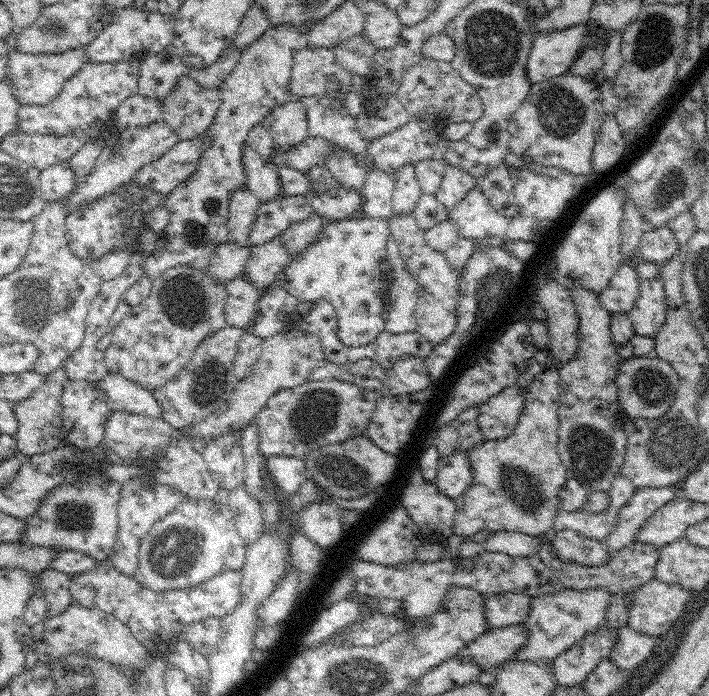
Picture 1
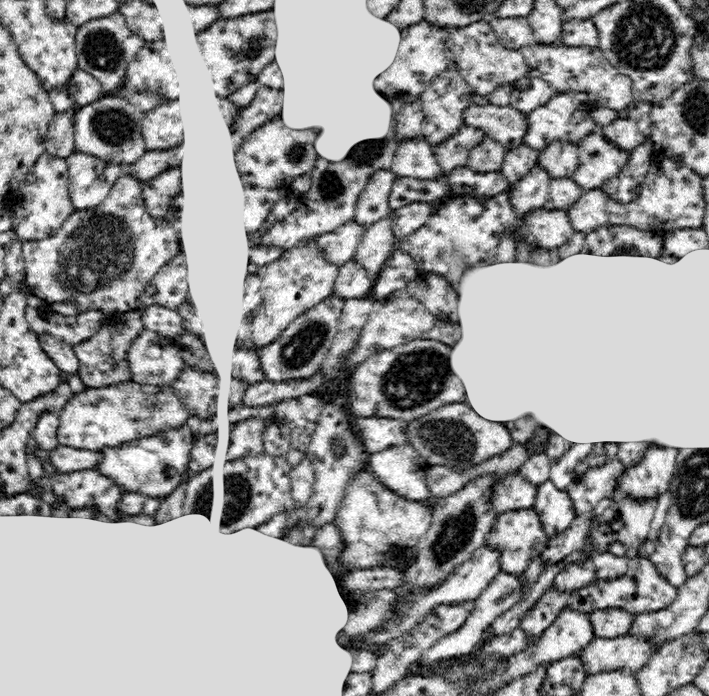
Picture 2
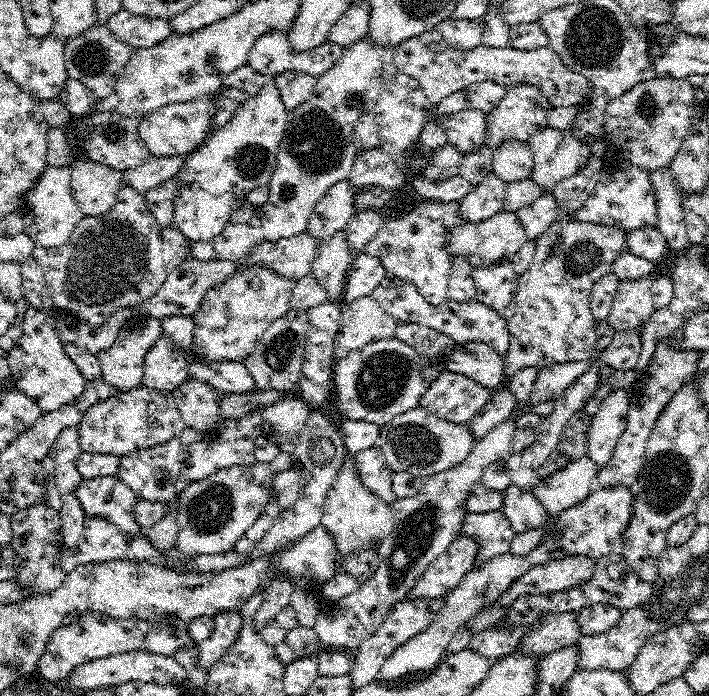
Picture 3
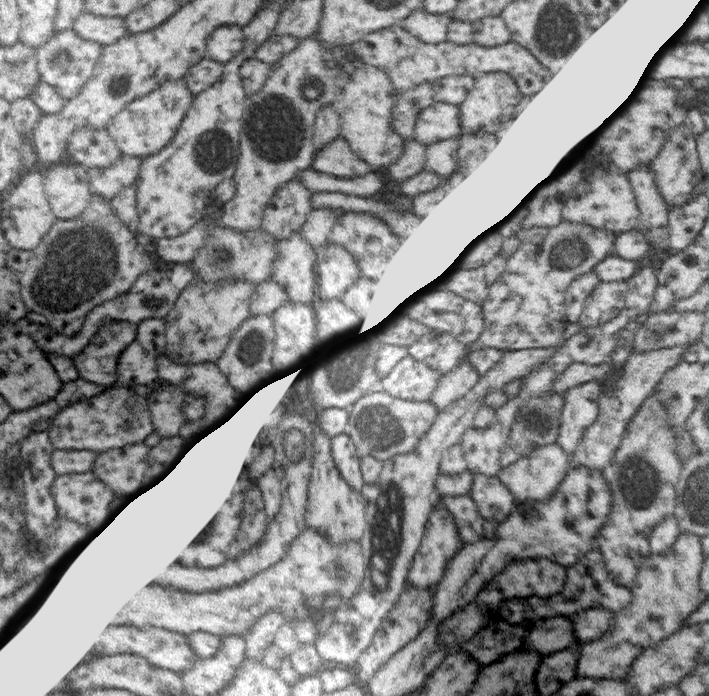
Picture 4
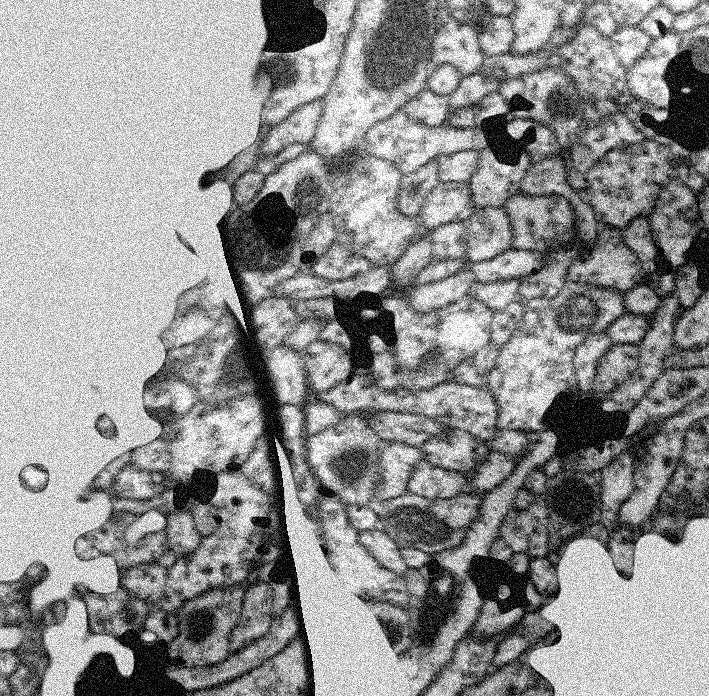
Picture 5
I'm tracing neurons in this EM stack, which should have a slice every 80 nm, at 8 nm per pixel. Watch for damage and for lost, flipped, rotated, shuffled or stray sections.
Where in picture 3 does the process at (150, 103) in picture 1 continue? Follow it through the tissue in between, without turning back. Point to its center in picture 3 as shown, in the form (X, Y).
(245, 84)

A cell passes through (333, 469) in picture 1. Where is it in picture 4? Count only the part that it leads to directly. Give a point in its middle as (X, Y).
(376, 423)

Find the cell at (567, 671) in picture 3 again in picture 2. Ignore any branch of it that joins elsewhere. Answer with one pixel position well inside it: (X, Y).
(563, 679)

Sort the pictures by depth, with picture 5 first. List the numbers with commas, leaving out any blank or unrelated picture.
5, 4, 3, 2, 1

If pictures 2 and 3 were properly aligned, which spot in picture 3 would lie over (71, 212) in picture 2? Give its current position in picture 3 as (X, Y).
(80, 220)

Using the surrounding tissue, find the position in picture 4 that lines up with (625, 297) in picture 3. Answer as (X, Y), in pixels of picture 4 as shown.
(599, 297)

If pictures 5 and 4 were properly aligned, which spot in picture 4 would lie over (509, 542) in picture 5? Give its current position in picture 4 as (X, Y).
(464, 455)

